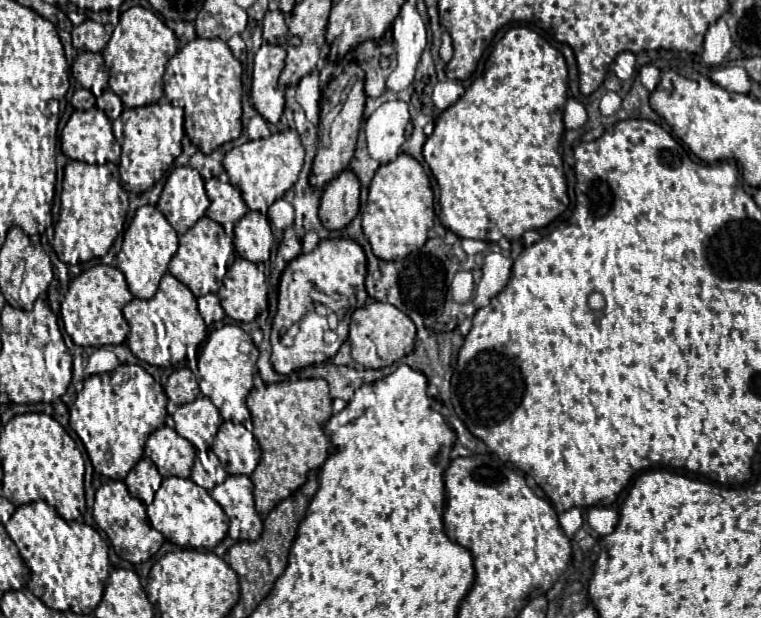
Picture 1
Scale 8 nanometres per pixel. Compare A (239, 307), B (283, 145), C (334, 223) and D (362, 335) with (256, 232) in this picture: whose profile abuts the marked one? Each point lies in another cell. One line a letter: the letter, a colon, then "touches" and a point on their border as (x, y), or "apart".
A: touches (246, 259)
B: touches (258, 211)
C: apart
D: apart

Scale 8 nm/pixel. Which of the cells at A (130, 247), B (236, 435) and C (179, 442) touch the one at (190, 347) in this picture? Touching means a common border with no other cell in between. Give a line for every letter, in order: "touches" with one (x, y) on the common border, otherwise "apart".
A: touches (155, 293)
B: apart
C: apart

